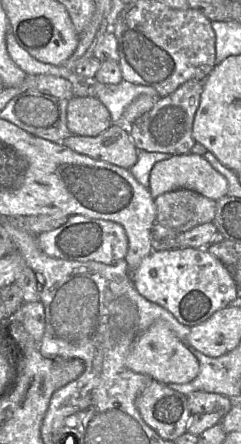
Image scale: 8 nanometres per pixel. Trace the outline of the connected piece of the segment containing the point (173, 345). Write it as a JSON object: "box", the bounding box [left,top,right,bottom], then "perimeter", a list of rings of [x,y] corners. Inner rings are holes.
{"box":[125,320,199,384],"perimeter":[[[156,320],[148,329],[135,334],[134,342],[125,360],[126,367],[139,374],[147,375],[163,384],[186,384],[199,374],[196,357],[162,320]]]}

